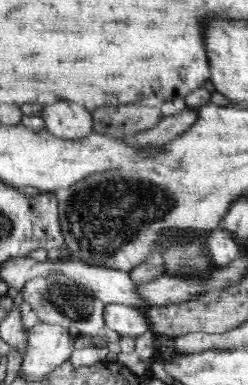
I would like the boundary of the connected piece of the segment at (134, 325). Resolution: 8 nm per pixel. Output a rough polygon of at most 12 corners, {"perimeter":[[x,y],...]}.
{"perimeter":[[115,303],[104,306],[106,328],[121,337],[152,331],[142,310]]}

